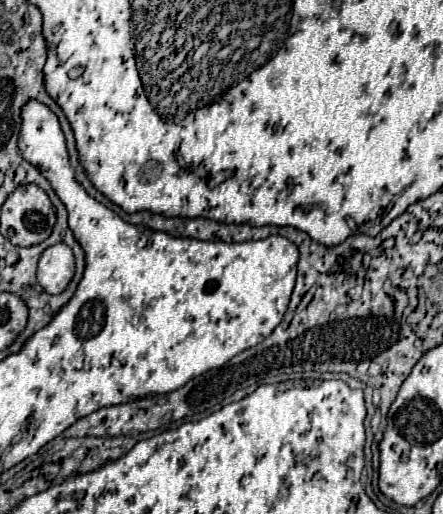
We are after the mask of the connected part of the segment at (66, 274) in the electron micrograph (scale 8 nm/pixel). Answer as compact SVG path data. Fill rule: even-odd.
M66 244L46 248L38 262L38 282L48 294L60 294L74 274L72 250Z

